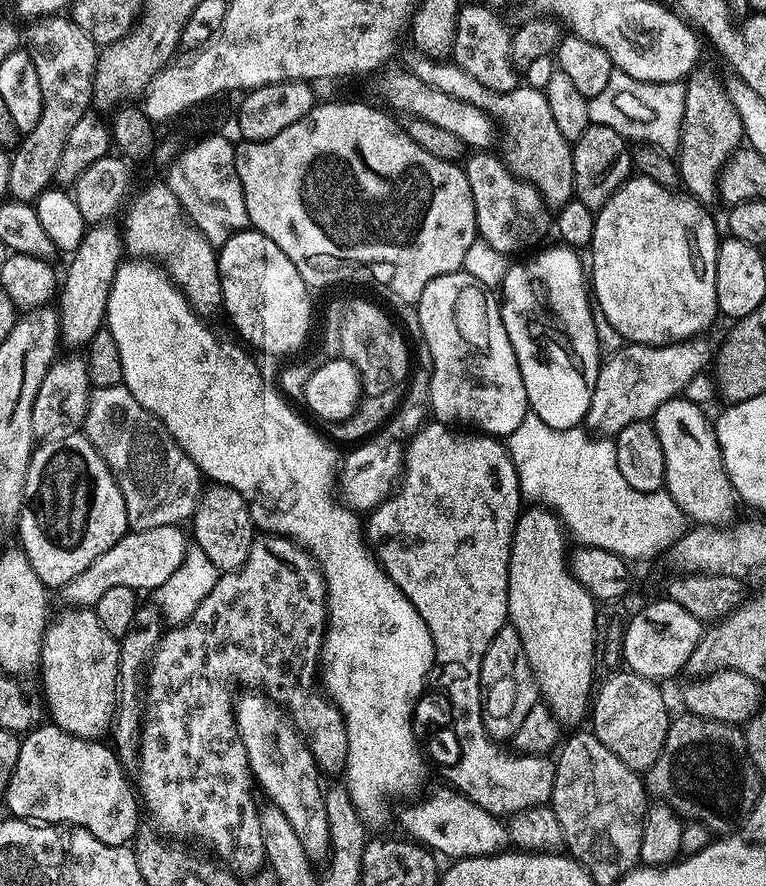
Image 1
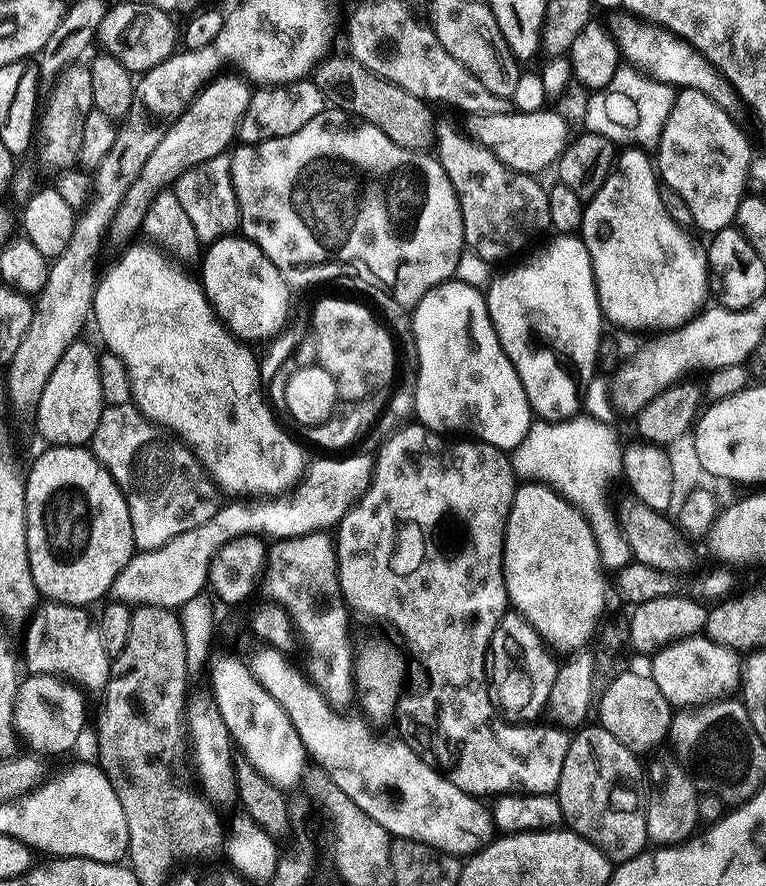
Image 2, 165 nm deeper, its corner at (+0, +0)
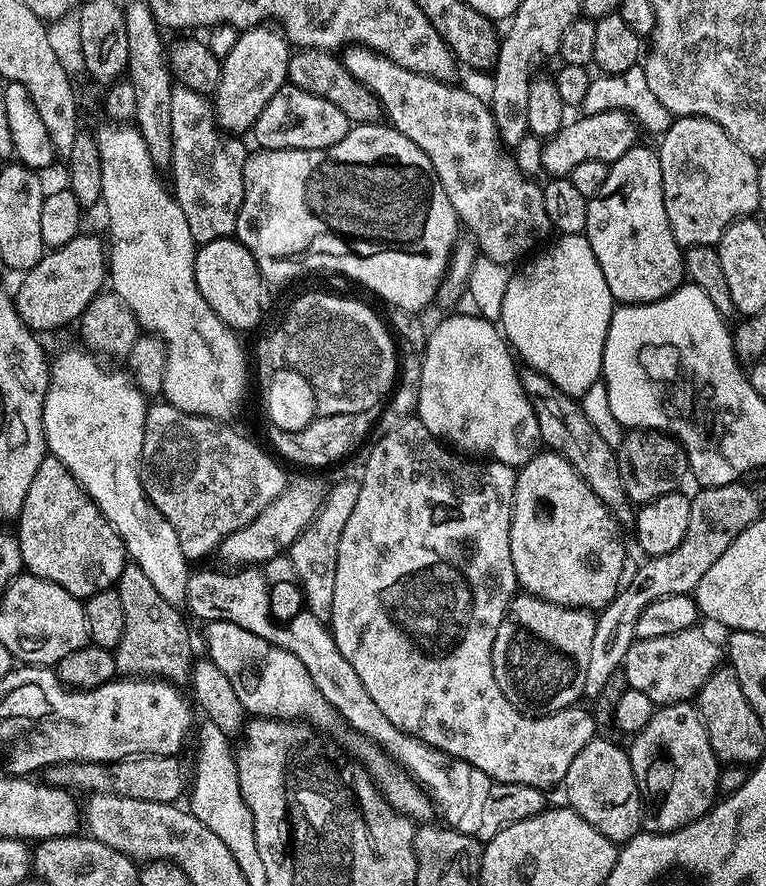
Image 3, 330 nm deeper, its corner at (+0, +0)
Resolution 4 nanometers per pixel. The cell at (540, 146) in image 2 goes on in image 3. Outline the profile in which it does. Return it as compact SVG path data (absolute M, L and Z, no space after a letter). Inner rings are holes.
M619 110L580 114L573 124L565 123L556 133L543 141L543 171L552 178L567 177L581 162L597 160L612 165L637 143L637 125L631 116Z

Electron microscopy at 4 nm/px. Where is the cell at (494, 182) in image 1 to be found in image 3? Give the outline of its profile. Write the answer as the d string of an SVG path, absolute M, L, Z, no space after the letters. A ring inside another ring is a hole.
M351 47L343 53L342 59L346 70L381 100L391 127L406 134L406 138L430 158L436 177L442 182L442 190L446 190L446 198L450 198L450 206L454 206L457 221L468 227L475 247L483 256L508 266L519 256L527 257L539 240L549 239L543 187L536 185L535 179L520 174L516 188L508 188L514 160L503 152L500 129L485 101L483 104L464 88L452 88L456 86L410 72L368 48Z

